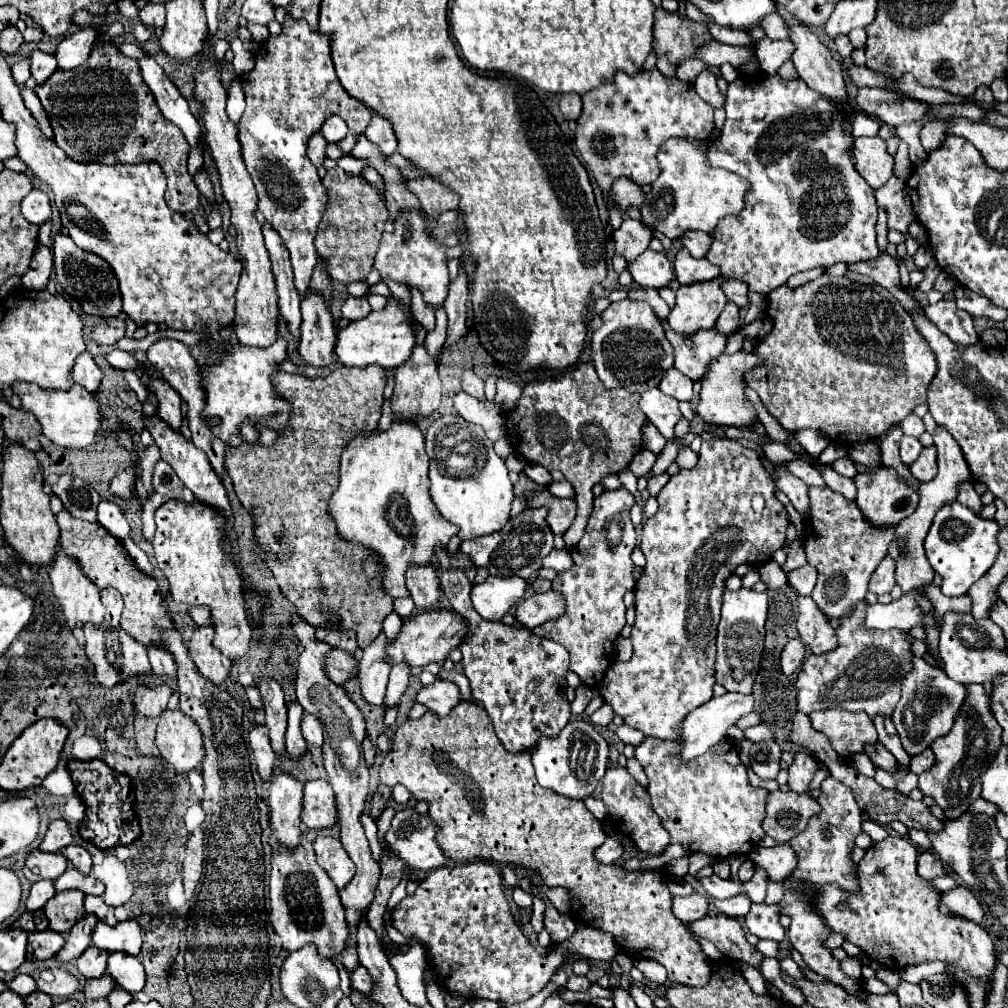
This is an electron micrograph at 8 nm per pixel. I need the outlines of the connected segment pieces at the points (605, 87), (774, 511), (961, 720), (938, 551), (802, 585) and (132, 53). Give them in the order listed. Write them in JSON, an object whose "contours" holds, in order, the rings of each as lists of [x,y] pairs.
{"contours":[[[[657,69],[653,71],[641,71],[635,75],[629,75],[625,71],[617,71],[613,81],[605,81],[593,91],[587,91],[583,95],[583,113],[577,119],[575,129],[575,145],[583,157],[585,163],[589,163],[589,169],[593,177],[597,179],[599,187],[605,191],[611,187],[615,177],[629,177],[639,185],[653,183],[659,175],[659,163],[657,163],[657,151],[659,147],[671,139],[671,137],[689,137],[689,139],[707,139],[713,131],[713,107],[705,103],[695,91],[691,83],[685,83],[677,77],[665,77]]],[[[715,439],[715,441],[703,441],[701,451],[699,451],[699,461],[693,469],[681,469],[679,473],[671,475],[669,483],[661,489],[661,493],[657,495],[657,503],[659,503],[659,511],[645,521],[643,527],[643,537],[641,537],[641,551],[647,559],[647,565],[643,567],[643,575],[639,577],[639,581],[635,583],[635,623],[633,623],[633,631],[631,631],[631,643],[633,643],[633,657],[629,661],[615,661],[613,667],[609,667],[603,675],[601,681],[601,697],[605,699],[605,703],[609,703],[613,707],[613,711],[617,715],[623,717],[623,721],[629,727],[635,727],[639,731],[643,731],[645,735],[651,737],[659,737],[659,739],[671,739],[677,741],[681,737],[681,723],[683,719],[697,709],[699,705],[703,705],[705,701],[709,701],[713,697],[713,685],[715,685],[715,637],[717,637],[717,625],[721,619],[721,605],[723,605],[723,593],[725,593],[725,581],[729,575],[735,573],[735,569],[741,563],[747,565],[755,565],[755,563],[767,563],[771,559],[771,555],[783,547],[785,543],[785,533],[789,527],[789,515],[785,511],[785,507],[781,505],[781,501],[775,497],[775,483],[771,473],[763,467],[759,453],[743,447],[739,441],[733,439]]],[[[967,685],[967,691],[969,699],[965,701],[953,729],[931,743],[937,757],[935,767],[929,773],[919,775],[919,789],[923,795],[931,795],[937,805],[945,809],[945,817],[949,819],[965,813],[981,797],[981,775],[985,773],[985,767],[993,763],[1001,747],[1001,725],[989,711],[983,685]]],[[[951,501],[941,511],[937,511],[933,525],[925,537],[925,553],[935,573],[943,577],[941,591],[947,597],[959,597],[969,591],[971,583],[977,581],[993,565],[997,557],[997,531],[999,525],[991,519],[973,515],[959,501]]],[[[803,565],[789,573],[789,581],[801,595],[811,595],[817,583],[817,571],[811,565]]],[[[132,43],[119,44],[117,45],[117,48],[124,55],[127,55],[128,57],[131,57],[136,60],[140,60],[148,56],[151,57],[151,55],[149,55],[148,53],[145,53],[137,45]]]]}

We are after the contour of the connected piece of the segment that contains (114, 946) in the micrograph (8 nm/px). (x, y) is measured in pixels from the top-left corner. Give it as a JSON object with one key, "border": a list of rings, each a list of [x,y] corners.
{"border":[[[137,919],[123,921],[115,927],[109,927],[103,921],[99,921],[93,933],[93,945],[109,953],[125,951],[129,955],[137,955],[143,945],[143,929],[137,923]]]}

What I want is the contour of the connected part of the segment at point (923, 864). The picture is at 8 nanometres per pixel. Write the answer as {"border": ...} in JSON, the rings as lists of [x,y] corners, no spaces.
{"border":[[[923,851],[923,853],[919,855],[917,873],[919,873],[923,879],[927,879],[927,881],[937,879],[937,877],[947,877],[947,875],[949,875],[949,873],[945,871],[941,859],[937,859],[937,855],[935,855],[935,853],[929,853],[929,851]]]}

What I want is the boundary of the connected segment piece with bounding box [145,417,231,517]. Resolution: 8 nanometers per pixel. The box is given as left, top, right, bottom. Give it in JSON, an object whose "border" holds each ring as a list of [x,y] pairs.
{"border":[[[159,417],[145,419],[145,427],[151,431],[155,443],[159,445],[161,459],[175,469],[175,473],[185,483],[185,487],[189,487],[195,493],[197,499],[205,499],[205,503],[213,503],[213,507],[217,507],[217,511],[225,511],[225,517],[229,517],[231,515],[231,507],[229,507],[227,491],[221,485],[221,479],[215,475],[209,459],[205,459],[205,453],[199,447],[195,447],[191,441],[187,441],[181,433],[177,433],[169,425],[165,425]]]}

